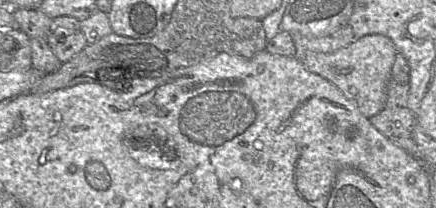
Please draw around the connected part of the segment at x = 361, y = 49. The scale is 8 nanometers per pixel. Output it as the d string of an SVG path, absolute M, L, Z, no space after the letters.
M366 35L333 53L297 50L296 56L308 71L335 85L366 118L383 110L396 56L396 47L388 37Z

